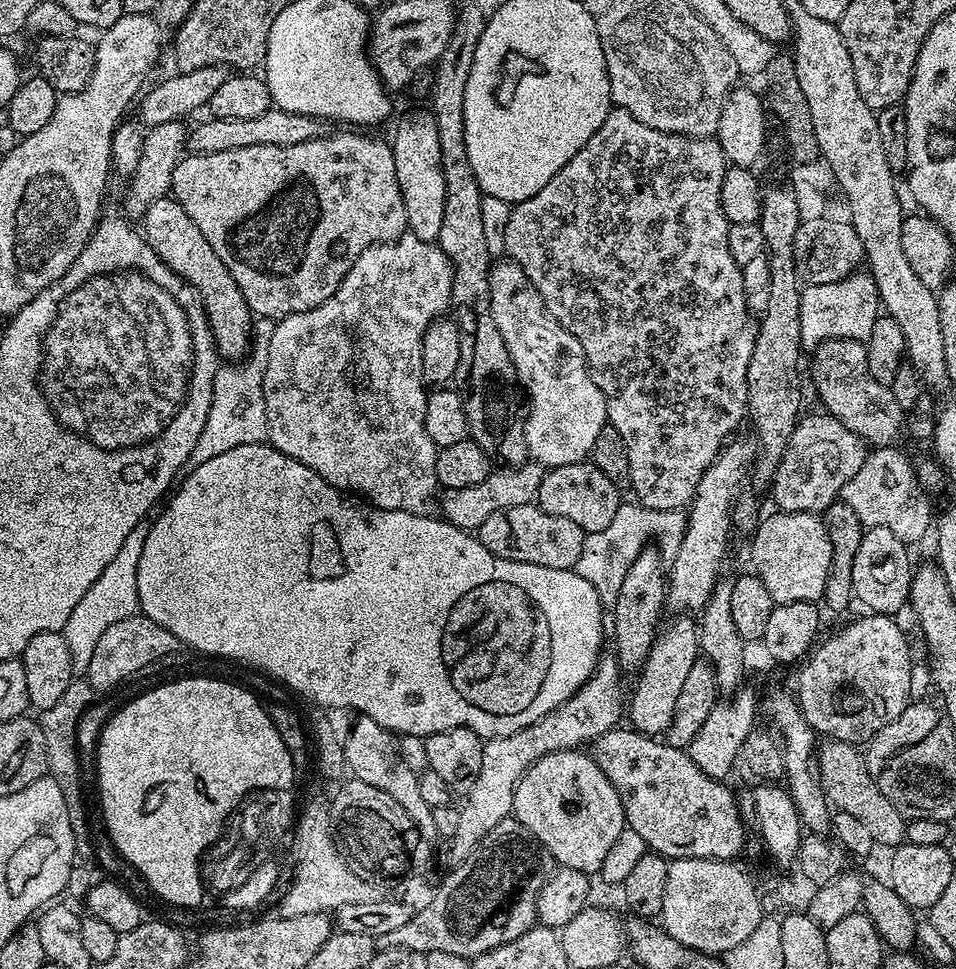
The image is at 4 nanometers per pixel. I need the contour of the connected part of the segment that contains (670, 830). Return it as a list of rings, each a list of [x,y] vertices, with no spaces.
[[[617,726],[602,734],[591,745],[592,759],[602,774],[610,778],[614,790],[618,790],[627,827],[638,830],[648,849],[665,858],[735,861],[738,857],[736,855],[744,848],[745,821],[740,815],[740,807],[736,805],[734,792],[727,788],[727,783],[702,774],[702,770],[694,766],[683,747],[675,748],[662,741],[663,739],[646,736],[631,727]]]

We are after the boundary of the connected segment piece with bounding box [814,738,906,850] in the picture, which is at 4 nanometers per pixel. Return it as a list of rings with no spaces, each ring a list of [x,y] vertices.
[[[824,738],[819,741],[814,753],[814,771],[820,781],[820,790],[825,801],[833,805],[835,811],[850,814],[869,832],[873,845],[880,844],[885,850],[900,847],[906,840],[906,821],[899,810],[878,790],[870,770],[865,753],[857,745],[841,740]]]

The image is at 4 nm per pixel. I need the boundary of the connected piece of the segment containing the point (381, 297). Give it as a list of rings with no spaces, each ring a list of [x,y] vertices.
[[[411,234],[389,240],[386,244],[375,244],[366,250],[350,266],[346,278],[318,306],[305,312],[283,316],[275,321],[274,334],[270,334],[268,357],[266,358],[266,374],[264,375],[264,397],[266,398],[266,422],[268,423],[267,443],[277,448],[282,454],[302,462],[302,466],[310,466],[314,474],[318,474],[330,486],[338,491],[351,494],[361,501],[367,502],[373,508],[394,510],[395,512],[419,512],[428,514],[433,511],[438,500],[438,485],[436,482],[436,443],[426,434],[424,418],[426,416],[426,383],[423,378],[422,346],[423,336],[431,327],[433,321],[441,315],[443,308],[450,304],[452,290],[452,264],[446,258],[440,245],[423,241]]]

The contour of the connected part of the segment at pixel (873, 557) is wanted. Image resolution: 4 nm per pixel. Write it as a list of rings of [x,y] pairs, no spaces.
[[[869,528],[862,542],[858,542],[858,554],[854,554],[854,590],[856,600],[864,603],[869,613],[896,614],[900,607],[909,603],[912,595],[914,563],[908,557],[909,545],[891,530]]]

